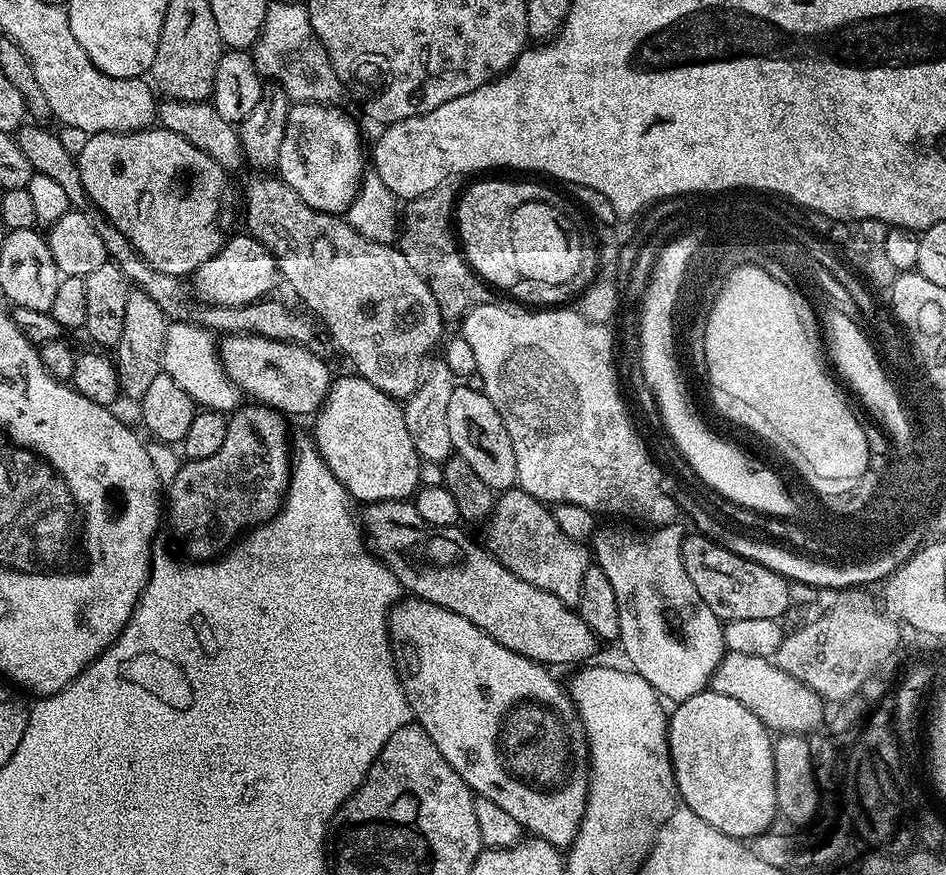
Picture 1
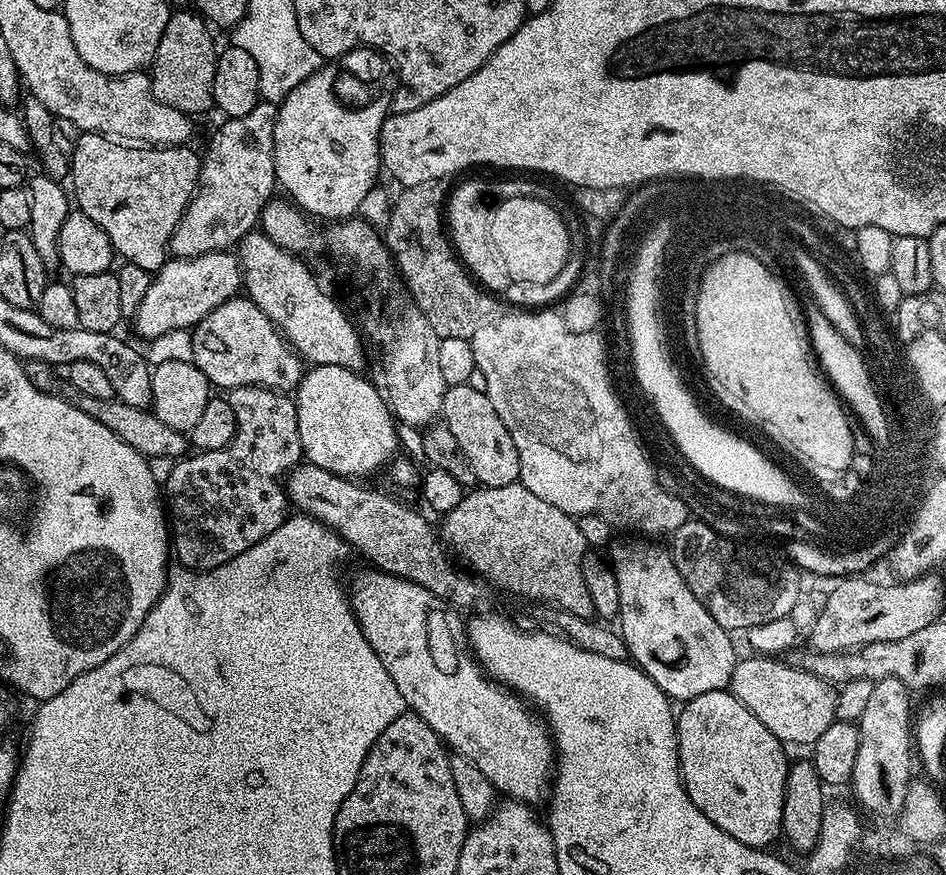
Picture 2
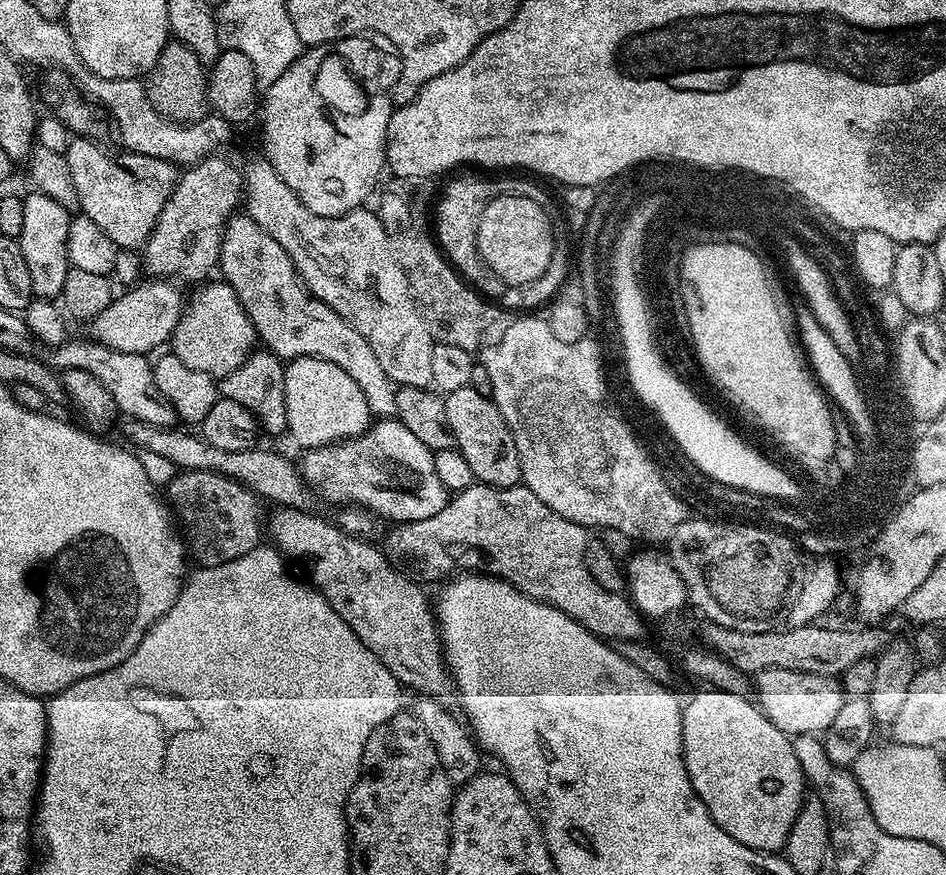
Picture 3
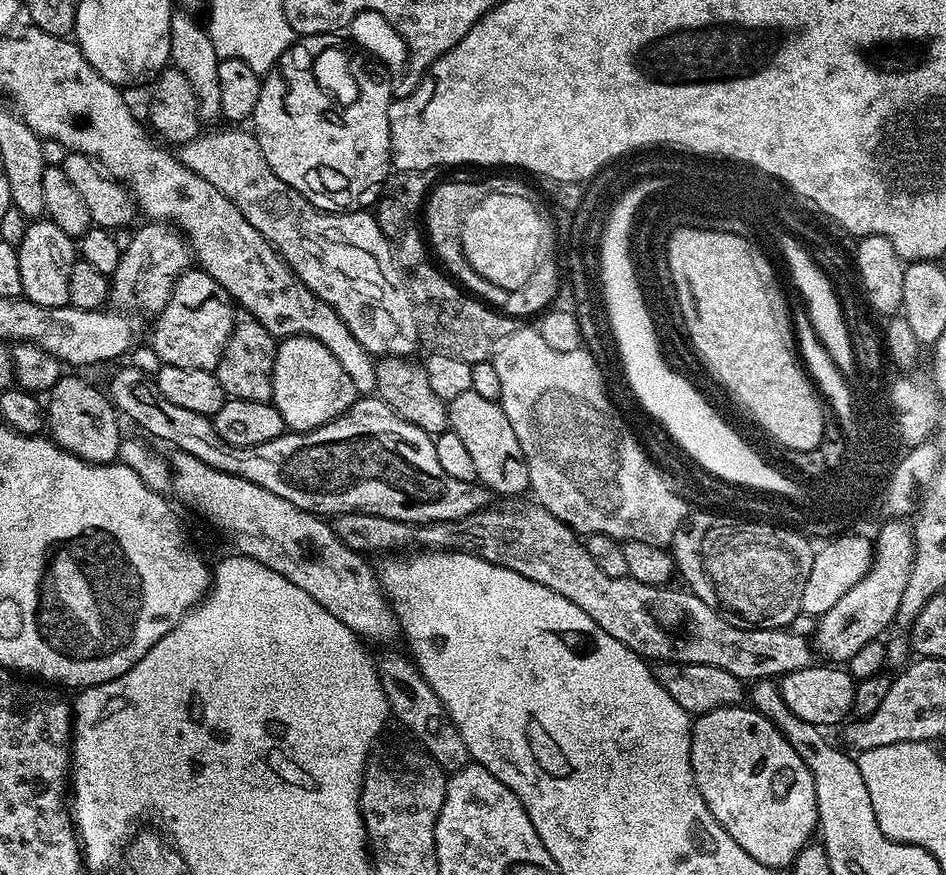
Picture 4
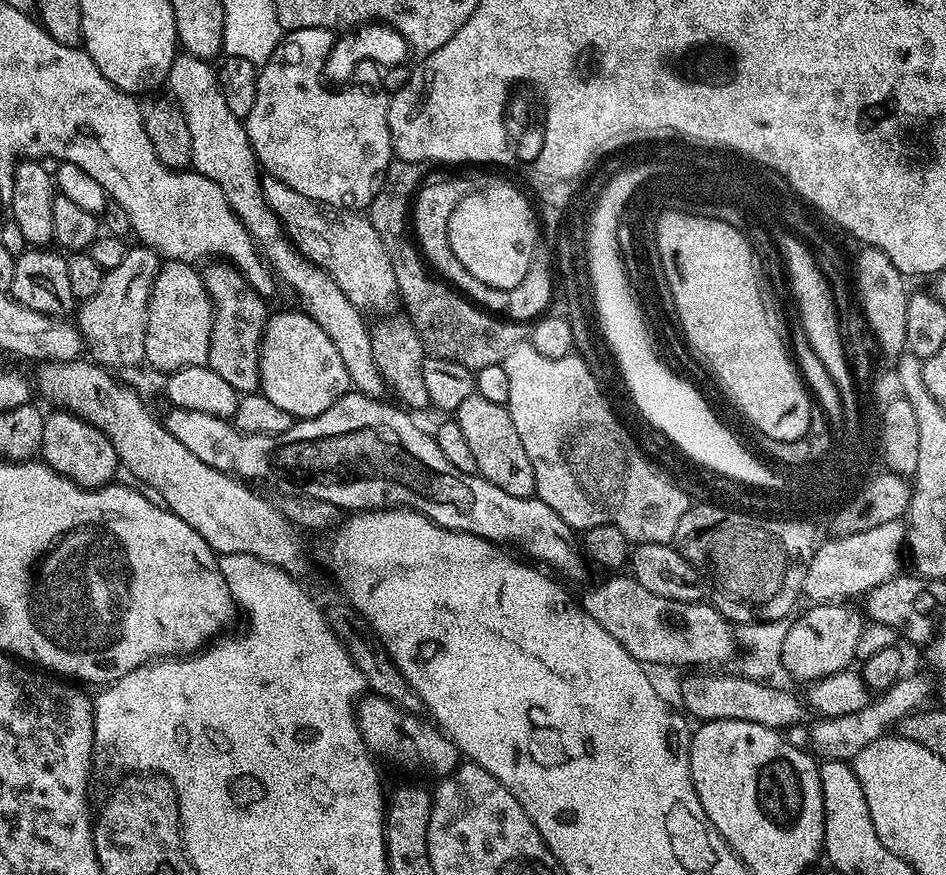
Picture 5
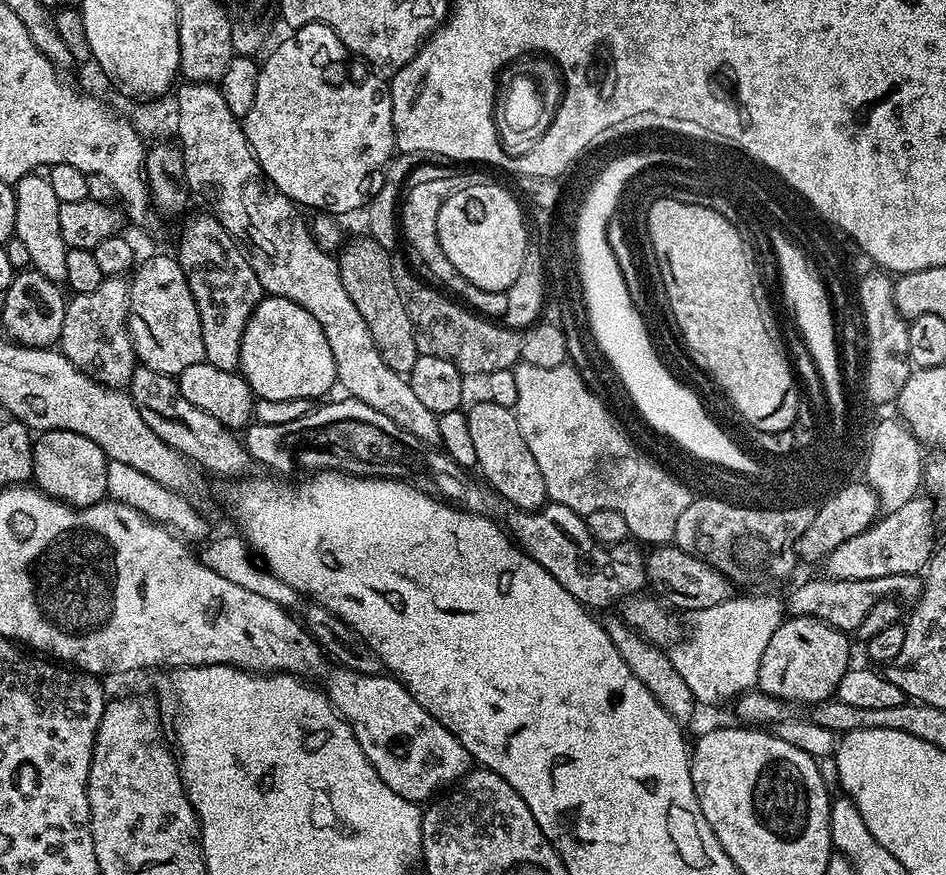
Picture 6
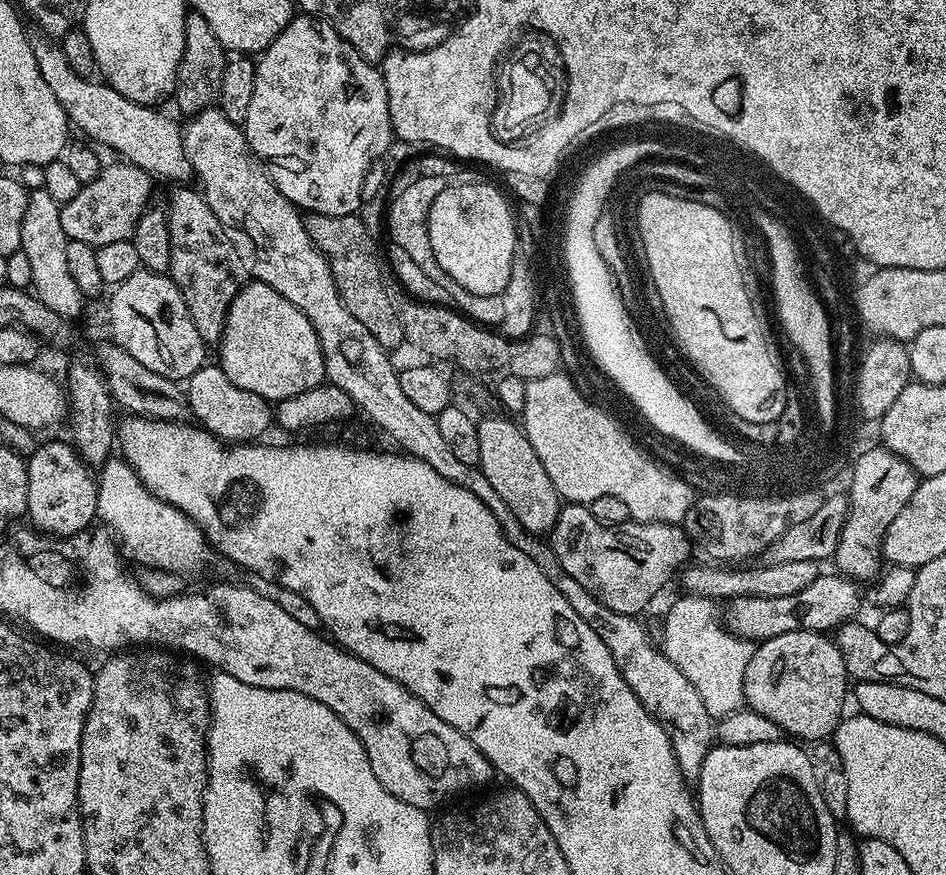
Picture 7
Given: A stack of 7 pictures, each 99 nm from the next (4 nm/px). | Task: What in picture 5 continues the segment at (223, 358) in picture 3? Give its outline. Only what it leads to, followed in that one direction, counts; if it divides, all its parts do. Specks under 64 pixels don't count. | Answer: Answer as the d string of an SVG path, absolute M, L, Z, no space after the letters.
M181 260L161 263L154 278L148 303L146 322L145 361L153 364L163 374L177 372L180 368L205 366L210 354L212 330L212 299L204 285L204 277L193 265Z

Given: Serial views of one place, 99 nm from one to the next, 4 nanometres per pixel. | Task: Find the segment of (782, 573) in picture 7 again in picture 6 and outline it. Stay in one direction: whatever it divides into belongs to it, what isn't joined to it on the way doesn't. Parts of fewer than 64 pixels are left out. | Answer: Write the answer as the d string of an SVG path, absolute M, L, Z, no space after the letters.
M675 544L659 545L649 551L645 557L647 570L647 583L658 592L671 607L684 612L694 612L698 609L711 608L735 597L736 588L731 580L727 579L720 571L702 562L697 556L682 551Z

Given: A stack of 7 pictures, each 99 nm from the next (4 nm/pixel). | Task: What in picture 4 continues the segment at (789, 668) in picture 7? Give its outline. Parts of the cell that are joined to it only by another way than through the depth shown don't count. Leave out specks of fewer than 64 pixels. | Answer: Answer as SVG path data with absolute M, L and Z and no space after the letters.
M892 518L884 523L888 524L881 526L880 537L874 540L871 570L817 619L814 648L828 659L825 661L846 662L854 658L854 653L866 646L866 642L880 640L893 627L895 612L910 577L915 538L913 525L907 519Z

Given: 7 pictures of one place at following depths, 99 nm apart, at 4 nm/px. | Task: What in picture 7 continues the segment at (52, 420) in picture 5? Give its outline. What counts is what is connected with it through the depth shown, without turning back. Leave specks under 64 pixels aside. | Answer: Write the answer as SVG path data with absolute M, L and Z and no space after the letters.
M48 440L45 444L37 443L26 461L28 467L28 511L26 516L27 519L32 519L29 520L31 527L59 538L83 532L97 519L97 477L71 443L64 441L63 444L60 440Z

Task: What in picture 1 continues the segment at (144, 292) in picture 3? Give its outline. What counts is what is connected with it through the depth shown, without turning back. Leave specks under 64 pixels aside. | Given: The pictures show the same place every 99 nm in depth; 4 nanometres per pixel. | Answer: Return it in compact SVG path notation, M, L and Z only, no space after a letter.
M229 235L214 258L202 262L190 277L190 288L197 301L209 306L246 306L256 300L263 300L281 279L280 269L276 267L276 257L262 242L252 236Z

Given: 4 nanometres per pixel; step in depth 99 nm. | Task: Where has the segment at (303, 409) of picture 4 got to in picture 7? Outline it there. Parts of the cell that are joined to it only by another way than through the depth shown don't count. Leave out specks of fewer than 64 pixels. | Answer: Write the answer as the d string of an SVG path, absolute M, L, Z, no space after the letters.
M260 280L245 283L234 298L218 351L218 366L234 386L265 396L270 402L302 394L302 390L310 390L326 380L322 346L314 326L310 326L310 318L294 302L286 302L278 290Z

